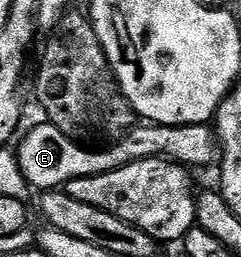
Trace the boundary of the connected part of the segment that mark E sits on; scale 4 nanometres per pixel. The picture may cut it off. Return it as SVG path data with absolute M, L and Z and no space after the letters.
M51 123L36 125L28 133L28 138L18 148L20 170L29 186L36 191L56 191L67 186L74 179L86 175L102 175L114 171L123 165L129 165L142 159L162 157L177 165L217 164L220 152L220 141L211 124L203 125L153 125L140 123L128 130L119 141L107 147L85 147L79 141L72 141L58 127Z

